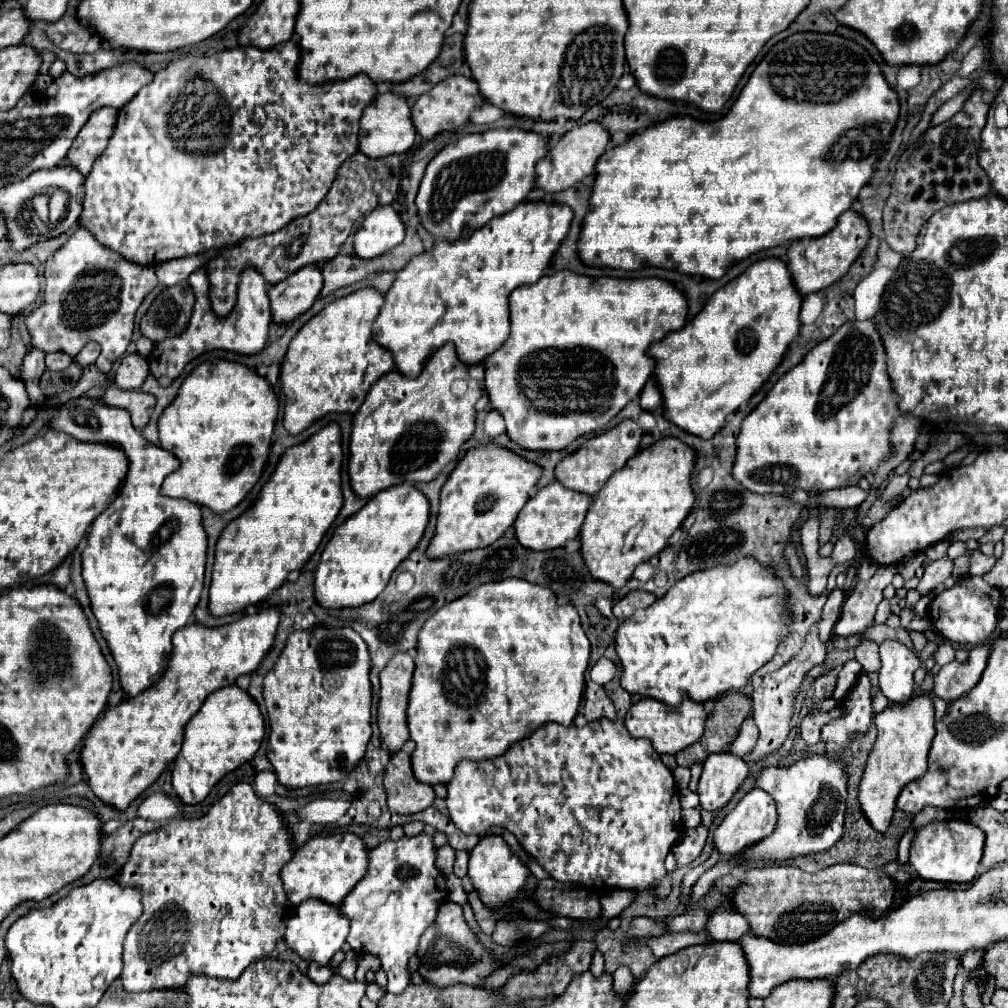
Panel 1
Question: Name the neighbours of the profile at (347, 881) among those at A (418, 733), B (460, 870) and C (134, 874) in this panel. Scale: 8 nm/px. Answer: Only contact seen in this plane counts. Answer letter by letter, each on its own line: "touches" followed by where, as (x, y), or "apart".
A: apart
B: apart
C: touches (282, 883)

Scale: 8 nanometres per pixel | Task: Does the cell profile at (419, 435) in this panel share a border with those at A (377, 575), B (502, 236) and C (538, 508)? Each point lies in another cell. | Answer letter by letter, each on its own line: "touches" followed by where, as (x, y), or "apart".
A: touches (392, 486)
B: touches (428, 359)
C: apart

